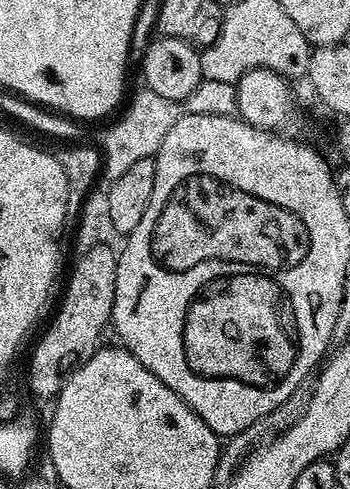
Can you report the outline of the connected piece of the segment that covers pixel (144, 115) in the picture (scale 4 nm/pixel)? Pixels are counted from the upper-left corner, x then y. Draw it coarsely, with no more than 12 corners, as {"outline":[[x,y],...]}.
{"outline":[[141,88],[101,145],[106,183],[153,158],[181,115]]}

